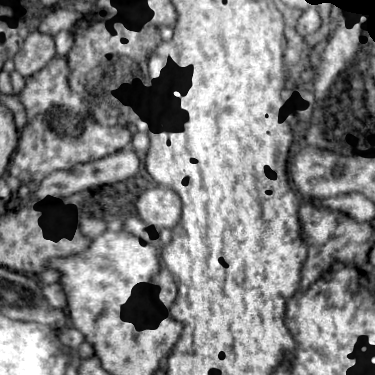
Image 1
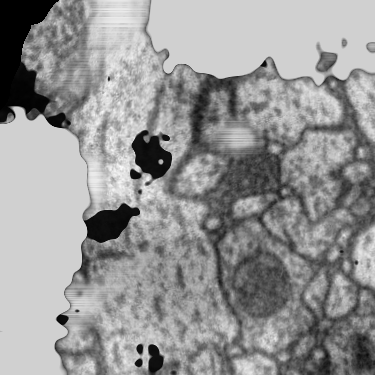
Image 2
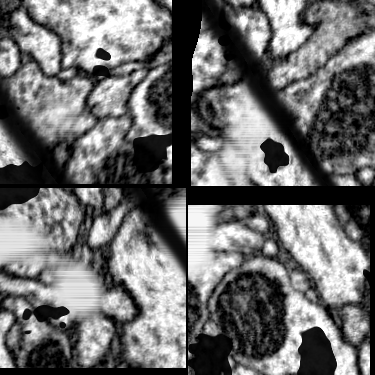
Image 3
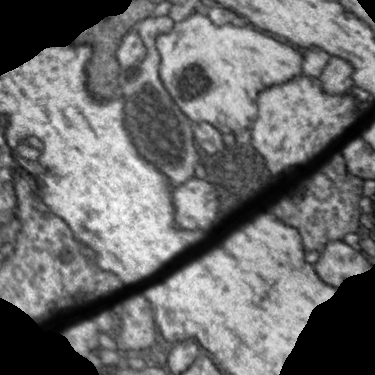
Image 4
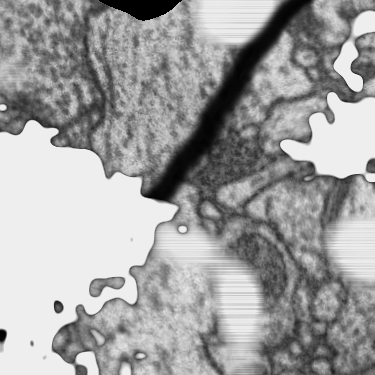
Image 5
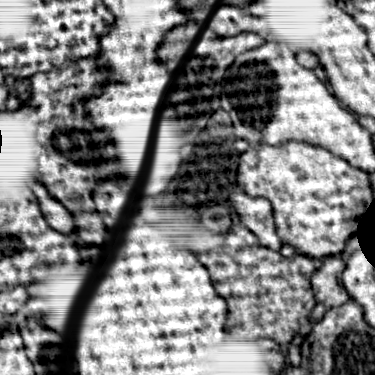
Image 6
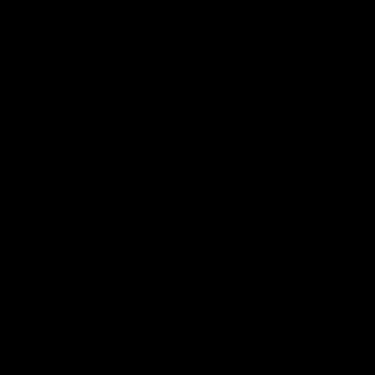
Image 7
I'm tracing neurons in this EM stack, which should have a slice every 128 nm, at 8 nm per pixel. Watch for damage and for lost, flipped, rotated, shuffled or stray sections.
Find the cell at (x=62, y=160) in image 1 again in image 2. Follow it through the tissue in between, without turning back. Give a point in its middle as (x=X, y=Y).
(x=287, y=219)

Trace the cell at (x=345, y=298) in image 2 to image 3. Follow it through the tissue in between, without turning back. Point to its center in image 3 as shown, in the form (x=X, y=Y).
(x=109, y=96)

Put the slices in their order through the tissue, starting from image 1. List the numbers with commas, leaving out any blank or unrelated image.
1, 5, 2, 4, 6, 3

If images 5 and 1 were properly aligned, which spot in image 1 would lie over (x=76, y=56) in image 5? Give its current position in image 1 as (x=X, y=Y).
(x=310, y=345)

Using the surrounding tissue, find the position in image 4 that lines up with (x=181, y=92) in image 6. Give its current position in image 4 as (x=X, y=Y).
(x=148, y=126)

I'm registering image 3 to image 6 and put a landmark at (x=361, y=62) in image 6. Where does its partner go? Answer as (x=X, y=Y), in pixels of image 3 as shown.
(x=358, y=287)

